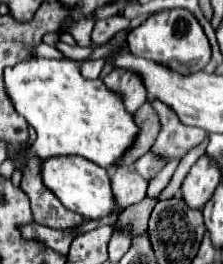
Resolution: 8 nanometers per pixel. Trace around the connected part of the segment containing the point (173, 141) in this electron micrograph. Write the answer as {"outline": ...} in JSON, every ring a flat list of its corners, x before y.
{"outline":[[154,99,150,103,162,121,162,131,160,131,152,151,156,151,164,157,184,157,192,147,196,147,198,143,202,143,206,139,206,131,184,125,168,105,160,105,160,103,162,101,158,101,158,99]]}

